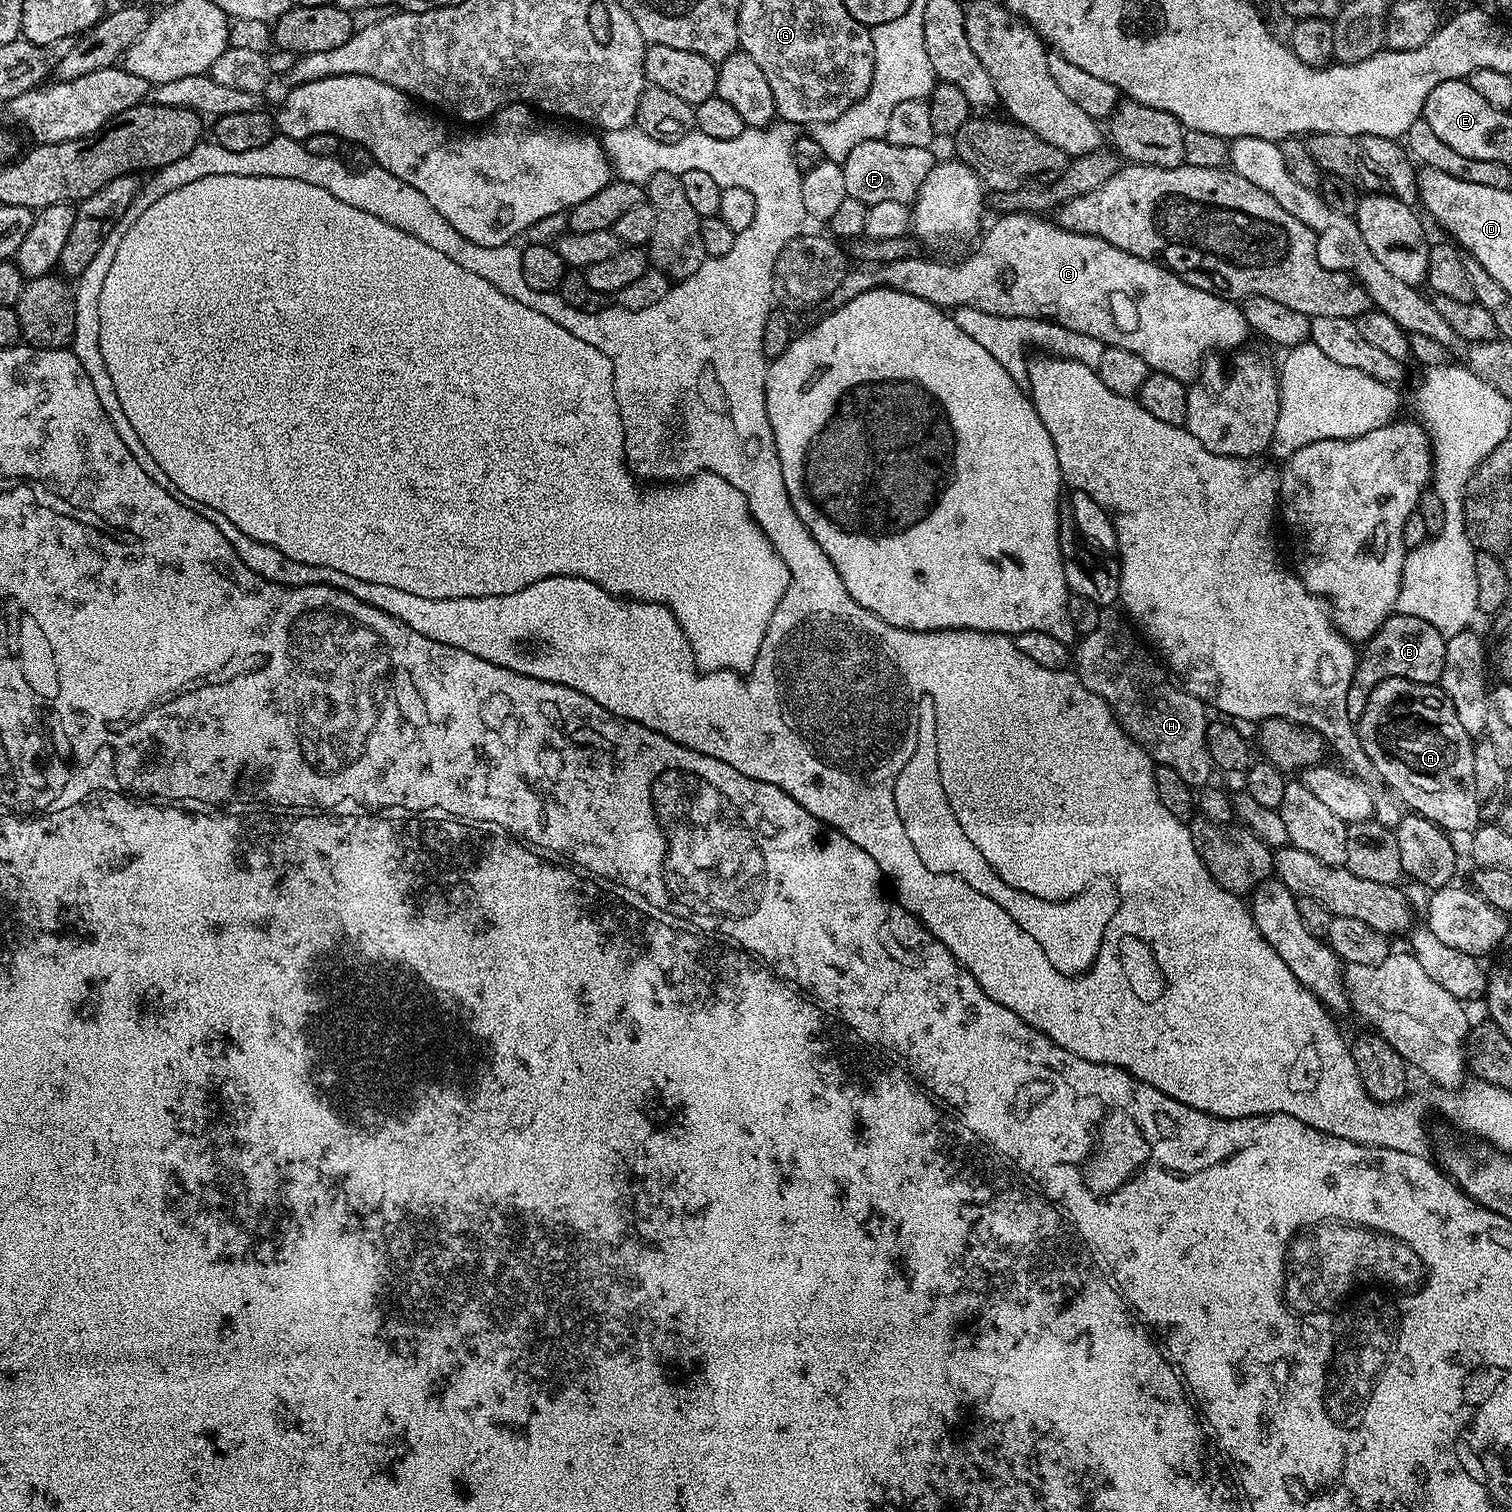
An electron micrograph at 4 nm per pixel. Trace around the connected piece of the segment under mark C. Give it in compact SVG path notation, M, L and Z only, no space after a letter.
M1027 212L1001 215L993 222L992 229L979 237L981 240L976 252L957 264L923 260L919 254L913 254L904 260L868 270L872 272L849 270L846 278L842 278L842 286L838 286L832 295L831 303L844 304L866 290L883 286L914 294L914 298L922 298L945 310L974 306L974 310L986 310L986 314L1002 314L1006 318L1053 320L1055 324L1078 330L1078 334L1090 334L1090 338L1098 338L1106 346L1130 350L1138 354L1151 371L1170 374L1170 378L1185 382L1191 382L1200 375L1206 357L1220 350L1216 348L1239 349L1247 341L1244 339L1250 336L1239 303L1226 296L1198 290L1198 286L1190 286L1162 265L1134 258L1126 254L1126 250L1118 250L1118 246L1110 246L1110 242L1102 238L1071 232L1051 219L1042 219L1046 218Z

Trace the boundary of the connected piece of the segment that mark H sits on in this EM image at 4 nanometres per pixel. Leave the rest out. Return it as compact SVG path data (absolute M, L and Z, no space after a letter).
M1116 616L1101 619L1090 634L1079 637L1074 648L1077 678L1086 690L1098 694L1112 707L1120 727L1128 733L1128 739L1145 748L1156 764L1170 766L1170 770L1182 774L1190 785L1207 785L1214 765L1210 750L1206 750L1210 716L1204 701L1191 696L1177 683L1169 669L1151 651L1148 653L1144 649L1145 641L1121 620Z

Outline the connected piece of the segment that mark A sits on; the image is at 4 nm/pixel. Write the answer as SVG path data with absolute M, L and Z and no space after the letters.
M1386 678L1378 682L1366 702L1366 710L1362 710L1358 718L1358 731L1370 762L1374 762L1377 777L1393 788L1389 789L1405 809L1417 816L1425 816L1449 834L1471 834L1480 827L1482 817L1474 790L1474 740L1462 730L1462 722L1458 722L1450 698L1446 698L1440 687L1406 678Z

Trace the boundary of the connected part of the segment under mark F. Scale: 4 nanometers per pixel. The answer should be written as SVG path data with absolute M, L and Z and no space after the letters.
M863 140L850 150L842 163L842 175L846 177L846 194L858 198L858 202L870 205L874 202L902 202L911 205L922 190L922 182L938 163L932 148L922 146L894 146L889 140Z

